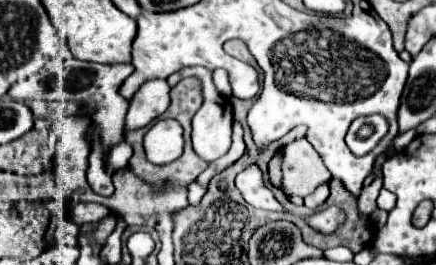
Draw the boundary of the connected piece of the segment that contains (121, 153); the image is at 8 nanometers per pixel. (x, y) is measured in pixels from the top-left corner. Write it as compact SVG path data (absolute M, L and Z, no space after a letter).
M126 138L120 140L118 144L114 144L112 150L110 150L110 158L108 158L108 164L110 164L108 166L108 174L126 168L130 156L132 156L132 146L126 142Z

